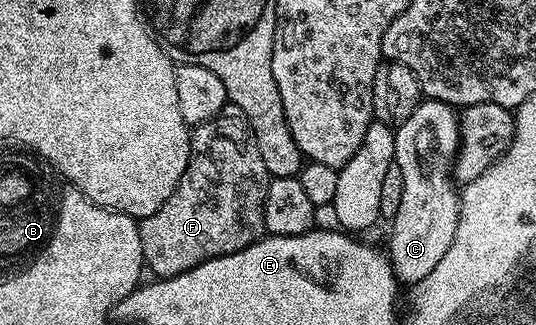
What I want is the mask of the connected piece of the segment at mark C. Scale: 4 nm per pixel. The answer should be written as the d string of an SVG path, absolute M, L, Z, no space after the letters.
M425 98L395 133L394 158L403 174L403 202L399 202L399 214L388 225L387 255L398 281L416 286L439 266L455 242L461 201L451 173L461 144L461 125L453 105Z

